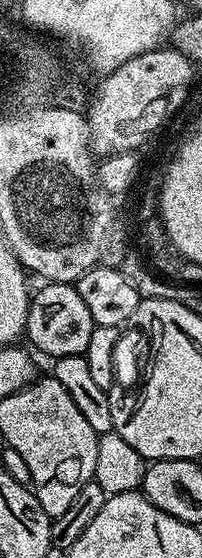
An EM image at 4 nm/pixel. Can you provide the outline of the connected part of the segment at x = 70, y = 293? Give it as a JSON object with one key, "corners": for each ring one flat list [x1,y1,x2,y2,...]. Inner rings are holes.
{"corners":[[44,283,41,289,31,294,28,302,28,328,26,330,27,340,32,340,33,350,41,349,48,359,65,357,66,355,83,355,86,347,90,344,90,335,96,330,94,319,90,319,90,310,82,295,78,295,75,284,72,283]]}

